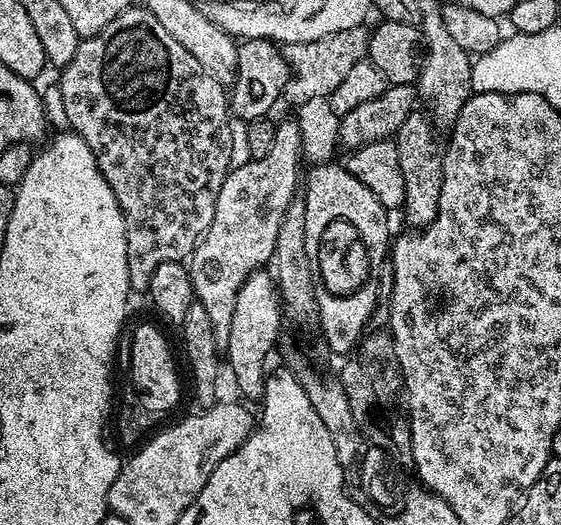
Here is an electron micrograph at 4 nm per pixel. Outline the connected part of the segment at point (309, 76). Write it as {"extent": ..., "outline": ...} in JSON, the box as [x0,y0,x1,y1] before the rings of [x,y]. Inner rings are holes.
{"extent":[282,26,369,105],"outline":[[[366,26],[353,29],[341,29],[341,33],[333,33],[329,37],[321,37],[321,41],[290,44],[285,58],[289,64],[289,78],[283,87],[282,98],[293,105],[309,101],[311,97],[328,98],[337,85],[357,65],[357,61],[368,58],[369,31]]]}

